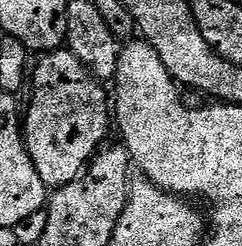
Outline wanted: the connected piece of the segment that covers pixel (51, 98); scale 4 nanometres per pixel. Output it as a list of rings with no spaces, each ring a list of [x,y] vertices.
[[[67,48],[53,49],[51,53],[43,54],[35,62],[30,73],[30,90],[32,102],[26,105],[22,117],[24,142],[28,144],[30,159],[34,159],[34,167],[38,167],[38,175],[42,175],[42,183],[49,190],[55,191],[70,183],[84,172],[89,161],[96,156],[98,150],[105,144],[104,136],[110,129],[110,97],[104,94],[105,86],[89,69],[84,66],[78,55],[69,53]]]

